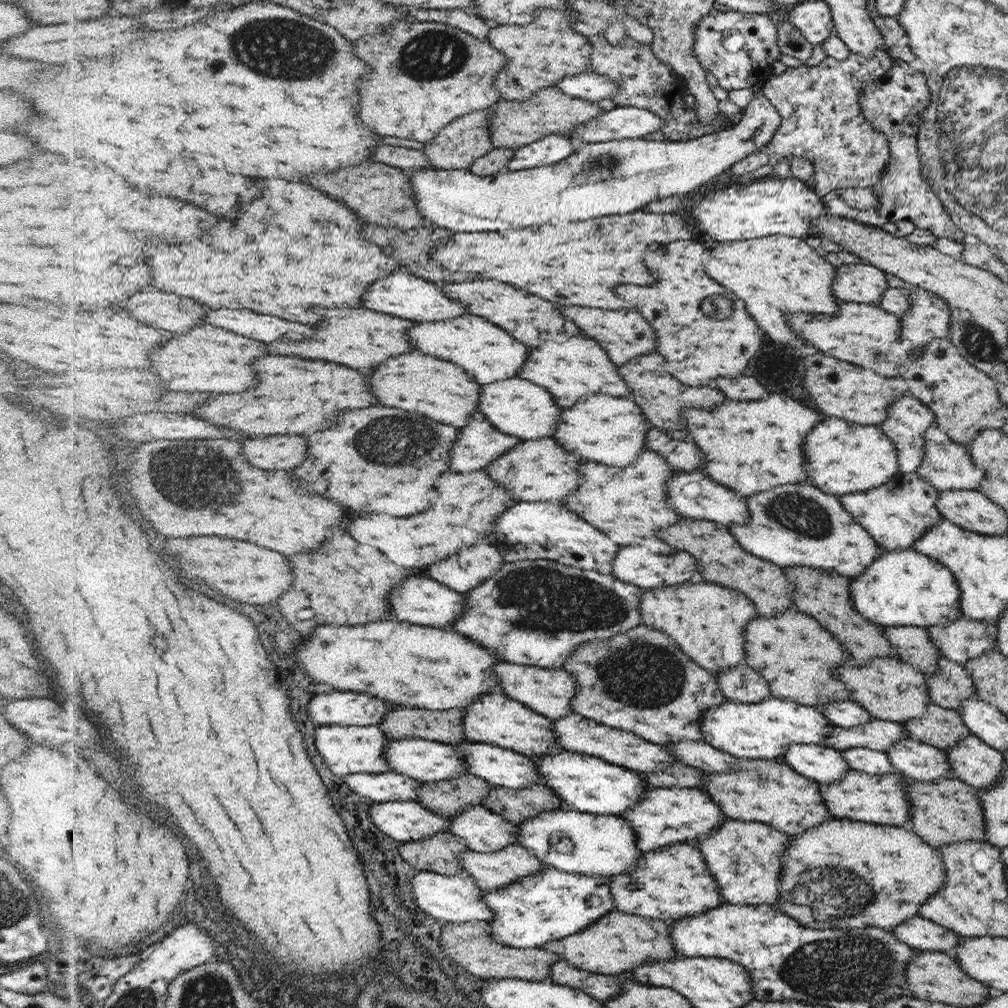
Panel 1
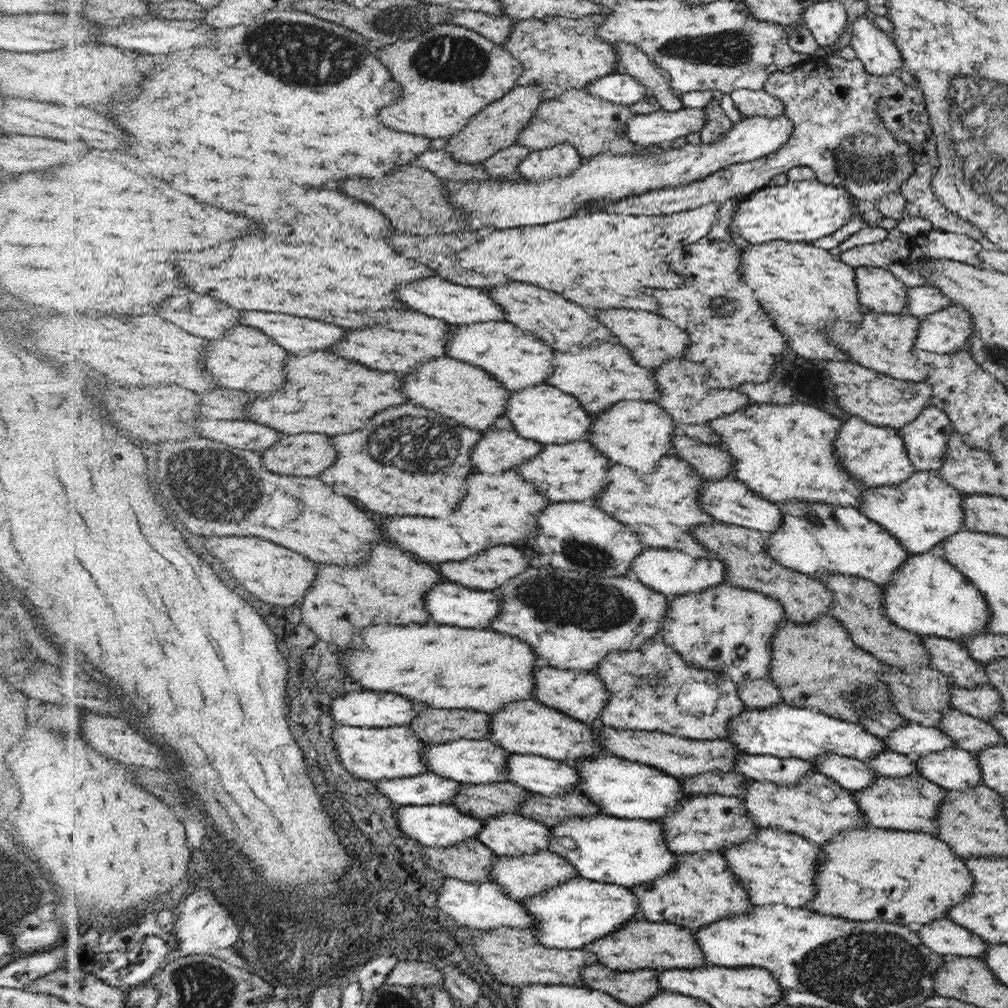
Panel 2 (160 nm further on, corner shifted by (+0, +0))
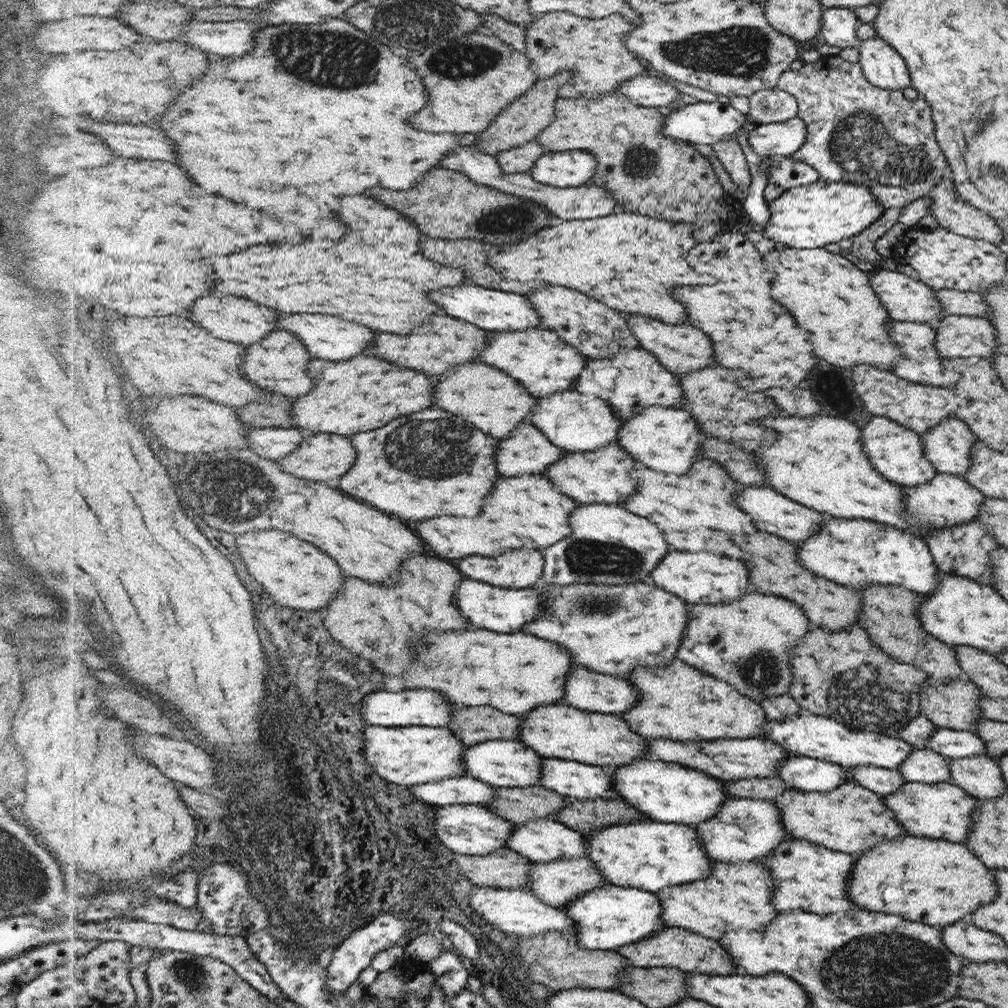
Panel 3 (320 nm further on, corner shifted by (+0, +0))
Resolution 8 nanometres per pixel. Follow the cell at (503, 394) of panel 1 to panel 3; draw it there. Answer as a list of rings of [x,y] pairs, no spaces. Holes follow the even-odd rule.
[[[573,388],[538,398],[527,416],[527,422],[539,427],[556,446],[569,452],[590,452],[603,449],[619,440],[621,419],[611,403],[594,395],[585,395]]]

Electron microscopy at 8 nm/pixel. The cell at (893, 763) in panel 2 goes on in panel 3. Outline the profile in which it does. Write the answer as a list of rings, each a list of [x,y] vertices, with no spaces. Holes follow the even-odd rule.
[[[915,749],[899,770],[906,782],[950,782],[950,759],[930,749]]]

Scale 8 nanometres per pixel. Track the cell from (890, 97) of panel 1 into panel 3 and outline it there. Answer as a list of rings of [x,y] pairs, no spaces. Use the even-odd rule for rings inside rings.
[[[945,174],[943,180],[931,191],[932,197],[929,214],[934,216],[940,226],[956,234],[998,244],[1005,240],[1004,231],[988,213],[962,202],[956,196],[952,179]]]

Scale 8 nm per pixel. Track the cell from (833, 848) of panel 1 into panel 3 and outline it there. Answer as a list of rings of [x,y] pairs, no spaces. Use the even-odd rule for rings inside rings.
[[[907,834],[879,842],[872,850],[856,854],[854,858],[855,868],[851,870],[847,890],[852,902],[867,911],[900,915],[912,922],[942,928],[962,920],[980,906],[990,904],[999,894],[994,870],[988,868],[964,843]]]

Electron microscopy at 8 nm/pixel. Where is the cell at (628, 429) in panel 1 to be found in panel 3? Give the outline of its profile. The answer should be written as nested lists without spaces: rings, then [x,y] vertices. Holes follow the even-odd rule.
[[[649,406],[632,418],[621,421],[616,443],[627,450],[642,468],[654,468],[667,475],[684,475],[697,458],[704,457],[700,456],[703,453],[701,441],[707,437],[696,419],[684,408]]]

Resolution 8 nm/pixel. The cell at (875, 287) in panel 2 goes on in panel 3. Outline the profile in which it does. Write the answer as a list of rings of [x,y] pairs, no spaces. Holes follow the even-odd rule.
[[[876,268],[869,272],[871,285],[879,295],[880,302],[887,307],[890,318],[900,322],[927,323],[932,320],[942,320],[945,317],[941,302],[938,302],[935,290],[923,283],[921,279],[914,280],[899,271]]]

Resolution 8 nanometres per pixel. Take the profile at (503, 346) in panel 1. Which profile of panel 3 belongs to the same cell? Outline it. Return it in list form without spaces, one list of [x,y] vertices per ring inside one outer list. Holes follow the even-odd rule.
[[[539,327],[514,332],[494,330],[491,333],[493,337],[477,361],[507,372],[537,398],[552,396],[572,388],[589,360],[589,357],[584,356],[553,330]]]

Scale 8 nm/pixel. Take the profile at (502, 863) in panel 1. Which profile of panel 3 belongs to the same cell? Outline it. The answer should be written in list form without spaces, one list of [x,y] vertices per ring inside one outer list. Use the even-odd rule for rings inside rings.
[[[587,857],[561,858],[552,862],[531,864],[529,886],[527,886],[526,890],[554,908],[563,908],[568,902],[575,901],[583,894],[606,884],[607,878],[594,861]]]

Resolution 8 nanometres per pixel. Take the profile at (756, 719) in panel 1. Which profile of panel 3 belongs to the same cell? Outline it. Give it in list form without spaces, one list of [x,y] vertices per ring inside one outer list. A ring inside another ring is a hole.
[[[803,712],[784,720],[768,720],[760,737],[782,745],[794,756],[807,756],[827,760],[844,768],[853,766],[880,766],[899,770],[914,750],[911,743],[898,737],[883,735],[874,731],[854,731],[850,727],[824,715]]]

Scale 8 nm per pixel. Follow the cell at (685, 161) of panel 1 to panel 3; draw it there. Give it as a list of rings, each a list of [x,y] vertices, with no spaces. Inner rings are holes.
[[[798,117],[782,123],[757,124],[755,129],[748,132],[747,139],[762,158],[789,156],[807,140],[807,124]]]

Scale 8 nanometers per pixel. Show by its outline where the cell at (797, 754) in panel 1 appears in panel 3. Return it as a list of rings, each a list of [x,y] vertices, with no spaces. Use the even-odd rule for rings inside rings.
[[[864,765],[847,769],[852,776],[852,782],[875,791],[881,797],[898,792],[906,781],[900,771],[880,766]]]

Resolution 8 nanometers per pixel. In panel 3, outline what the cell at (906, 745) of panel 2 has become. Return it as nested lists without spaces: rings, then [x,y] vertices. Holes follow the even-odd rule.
[[[937,727],[935,734],[929,738],[925,748],[935,750],[948,759],[987,754],[987,746],[978,734],[940,727]]]

